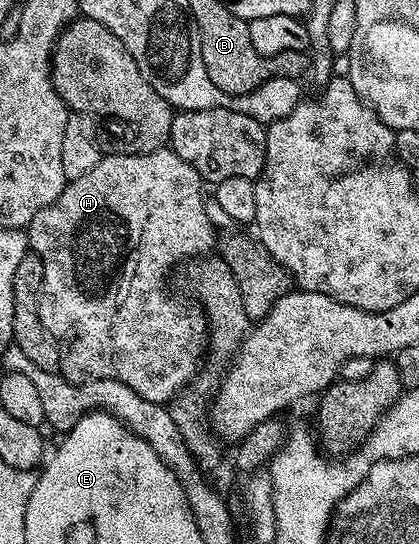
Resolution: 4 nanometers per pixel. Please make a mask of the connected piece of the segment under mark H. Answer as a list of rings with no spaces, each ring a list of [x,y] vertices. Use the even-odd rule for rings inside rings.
[[[170,148],[155,150],[149,154],[116,154],[105,153],[86,172],[86,176],[78,176],[71,179],[65,185],[64,190],[56,200],[34,216],[34,220],[26,227],[28,244],[31,253],[37,254],[42,260],[42,288],[40,289],[40,315],[42,324],[46,324],[46,332],[58,344],[60,353],[59,373],[71,382],[90,381],[92,378],[105,378],[106,380],[118,380],[132,388],[134,392],[142,396],[143,400],[150,400],[167,404],[189,385],[197,377],[196,369],[206,354],[206,335],[208,323],[204,316],[204,310],[195,301],[179,302],[170,291],[164,287],[164,277],[172,270],[172,265],[183,254],[196,254],[192,256],[204,256],[208,250],[217,245],[218,230],[212,226],[209,217],[206,216],[206,189],[200,174],[182,156],[178,156]]]

